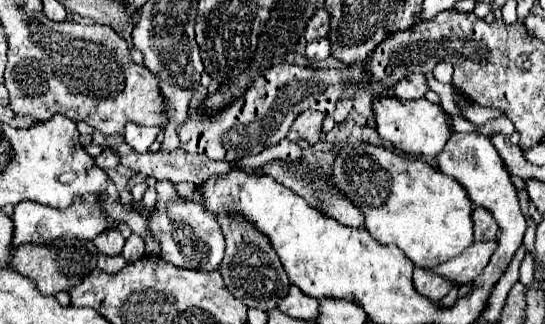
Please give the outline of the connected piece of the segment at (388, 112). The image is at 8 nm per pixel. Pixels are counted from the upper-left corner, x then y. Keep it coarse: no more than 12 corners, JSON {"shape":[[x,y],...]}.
{"shape":[[428,99],[372,103],[398,151],[436,157],[452,129]]}

